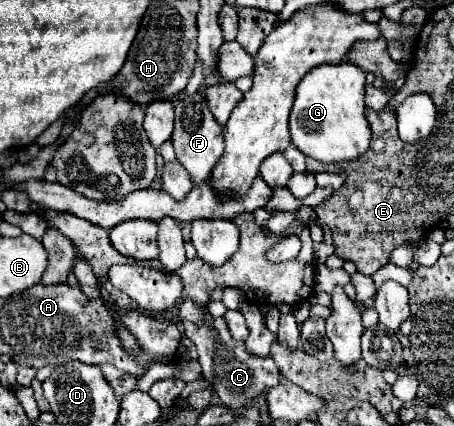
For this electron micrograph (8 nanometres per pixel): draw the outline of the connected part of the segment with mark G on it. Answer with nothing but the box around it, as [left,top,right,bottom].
[290,63,370,163]

